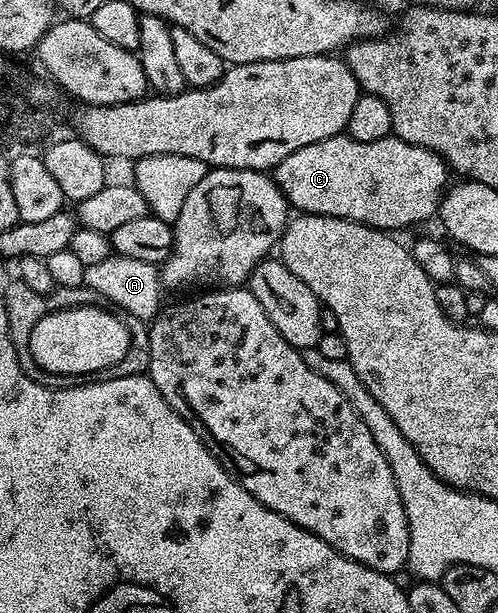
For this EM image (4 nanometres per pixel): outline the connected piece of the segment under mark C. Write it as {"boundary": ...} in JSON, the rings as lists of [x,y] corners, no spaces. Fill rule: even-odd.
{"boundary":[[[339,135],[328,139],[320,139],[320,143],[308,143],[308,147],[300,147],[296,151],[292,151],[292,155],[288,155],[288,159],[284,159],[273,169],[272,176],[275,183],[280,187],[282,194],[286,196],[287,202],[293,208],[295,205],[298,211],[302,213],[318,213],[322,217],[339,217],[345,221],[359,221],[362,225],[370,226],[371,229],[398,231],[394,229],[406,229],[409,225],[418,225],[421,221],[428,220],[430,216],[433,218],[437,214],[438,207],[441,205],[443,196],[448,188],[446,173],[448,174],[448,166],[442,158],[437,157],[432,151],[428,151],[424,147],[404,143],[404,139],[399,137],[391,135],[384,139],[372,139],[372,143],[360,143],[360,139],[352,139],[349,135]]]}

